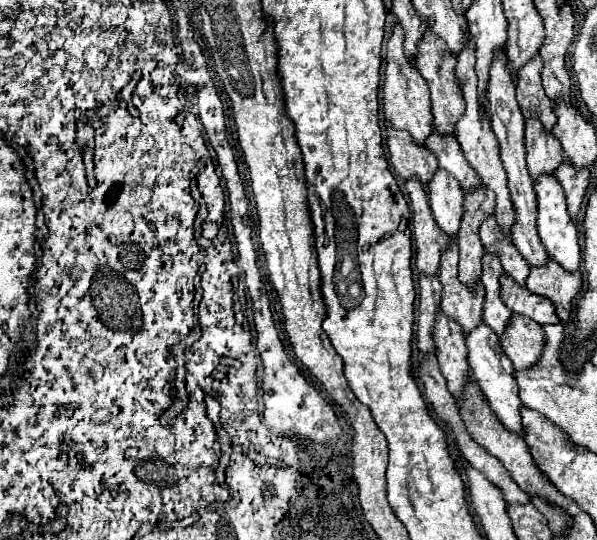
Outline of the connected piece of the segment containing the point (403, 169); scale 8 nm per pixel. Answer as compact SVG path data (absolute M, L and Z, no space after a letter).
M384 121L384 125L388 129L388 151L394 171L404 179L416 175L424 185L428 185L428 179L432 179L438 169L436 155L428 151L428 147L414 143L408 131L394 129L388 121Z

